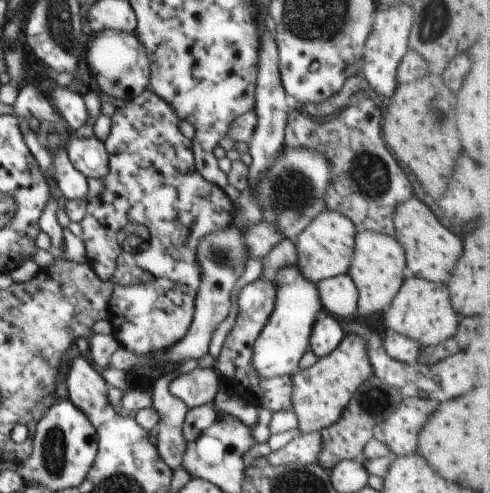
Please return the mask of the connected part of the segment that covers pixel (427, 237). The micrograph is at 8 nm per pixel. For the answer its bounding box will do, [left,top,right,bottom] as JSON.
[393,197,462,284]

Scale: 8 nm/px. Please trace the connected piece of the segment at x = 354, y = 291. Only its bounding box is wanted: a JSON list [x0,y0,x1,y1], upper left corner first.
[316,274,358,318]

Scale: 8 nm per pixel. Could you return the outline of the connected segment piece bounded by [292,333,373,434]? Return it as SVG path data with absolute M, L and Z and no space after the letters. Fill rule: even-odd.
M346 333L344 340L332 350L328 356L318 358L318 361L305 370L298 370L292 375L294 392L292 404L297 416L297 428L300 434L321 432L328 426L336 424L353 394L373 375L372 363L368 354L368 344L364 338L354 333Z

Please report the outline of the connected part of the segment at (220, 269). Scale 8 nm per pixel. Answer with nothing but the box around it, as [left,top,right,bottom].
[109,221,249,373]

